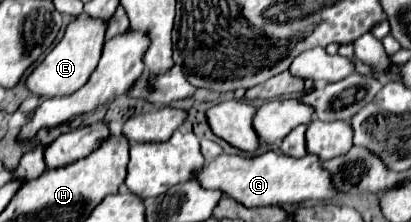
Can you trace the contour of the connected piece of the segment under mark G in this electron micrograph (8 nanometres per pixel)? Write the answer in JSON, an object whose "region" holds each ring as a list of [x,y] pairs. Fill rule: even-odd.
{"region":[[[265,152],[253,158],[221,154],[217,160],[207,162],[207,168],[195,176],[203,188],[219,188],[233,196],[245,206],[277,206],[277,204],[297,204],[307,200],[331,200],[341,192],[331,184],[331,172],[323,168],[319,156],[307,154],[303,158],[293,158],[281,152]]]}

